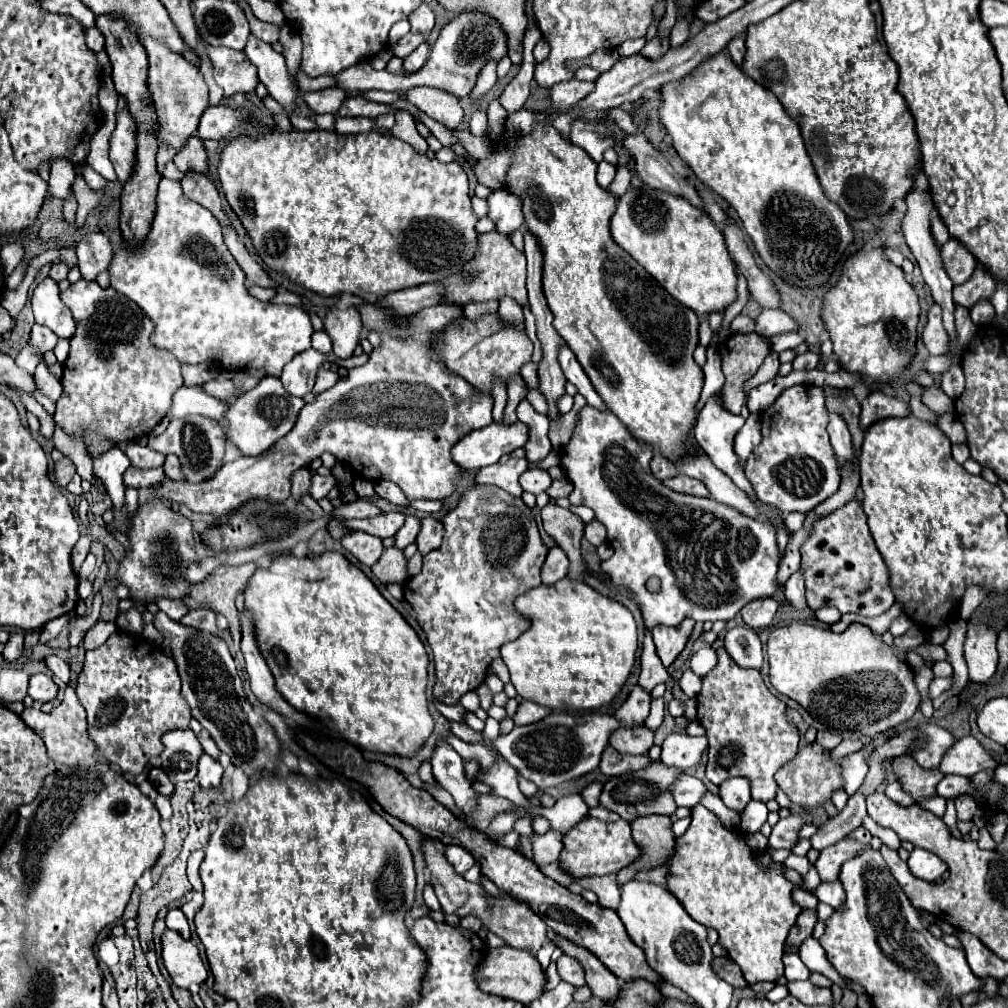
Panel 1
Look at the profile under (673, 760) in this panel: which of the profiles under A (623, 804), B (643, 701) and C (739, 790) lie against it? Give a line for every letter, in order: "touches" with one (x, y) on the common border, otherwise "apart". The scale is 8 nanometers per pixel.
A: touches (670, 766)
B: apart
C: apart

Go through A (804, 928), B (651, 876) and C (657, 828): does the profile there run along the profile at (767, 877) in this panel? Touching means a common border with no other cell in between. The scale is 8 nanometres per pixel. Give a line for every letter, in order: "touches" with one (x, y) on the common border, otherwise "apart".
A: touches (790, 929)
B: touches (666, 874)
C: touches (672, 852)

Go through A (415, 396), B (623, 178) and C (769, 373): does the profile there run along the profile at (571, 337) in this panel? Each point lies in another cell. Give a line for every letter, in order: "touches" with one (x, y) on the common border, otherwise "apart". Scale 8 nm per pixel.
A: apart
B: touches (612, 193)
C: apart

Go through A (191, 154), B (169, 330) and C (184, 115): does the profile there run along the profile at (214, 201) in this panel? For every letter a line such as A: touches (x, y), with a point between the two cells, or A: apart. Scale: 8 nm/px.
A: touches (196, 174)
B: touches (200, 204)
C: apart

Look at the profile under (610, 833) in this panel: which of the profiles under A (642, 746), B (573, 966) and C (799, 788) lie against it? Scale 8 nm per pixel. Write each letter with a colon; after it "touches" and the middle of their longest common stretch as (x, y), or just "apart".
A: apart
B: apart
C: apart

